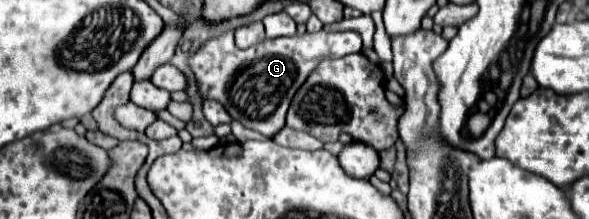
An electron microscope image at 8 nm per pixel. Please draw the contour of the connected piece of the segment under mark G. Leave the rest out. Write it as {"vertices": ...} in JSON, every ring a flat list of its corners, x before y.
{"vertices":[[234,30,208,38,190,58,188,66,194,72,198,92,204,100,220,102,226,112,250,130,258,130,272,138,286,124,288,106,306,82,310,72,326,58,340,58,362,50,358,32,314,32,290,38,266,38,246,50,234,42]]}

